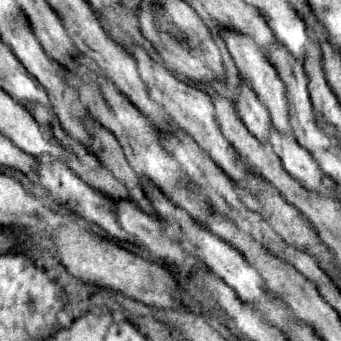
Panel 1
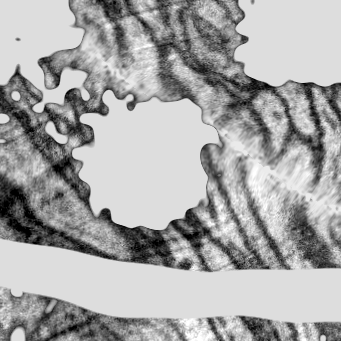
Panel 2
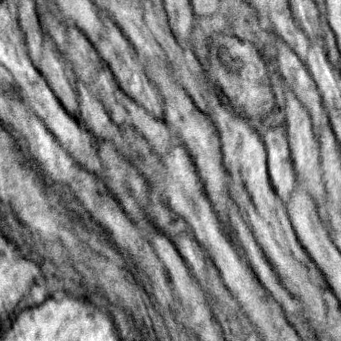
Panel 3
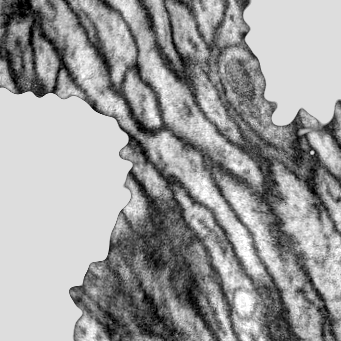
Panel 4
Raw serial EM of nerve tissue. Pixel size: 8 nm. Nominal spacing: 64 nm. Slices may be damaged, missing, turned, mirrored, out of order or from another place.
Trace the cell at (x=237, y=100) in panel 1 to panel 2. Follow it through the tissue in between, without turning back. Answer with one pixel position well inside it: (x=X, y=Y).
(x=267, y=105)

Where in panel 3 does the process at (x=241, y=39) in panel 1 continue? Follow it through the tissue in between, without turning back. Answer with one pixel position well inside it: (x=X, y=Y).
(x=304, y=148)

